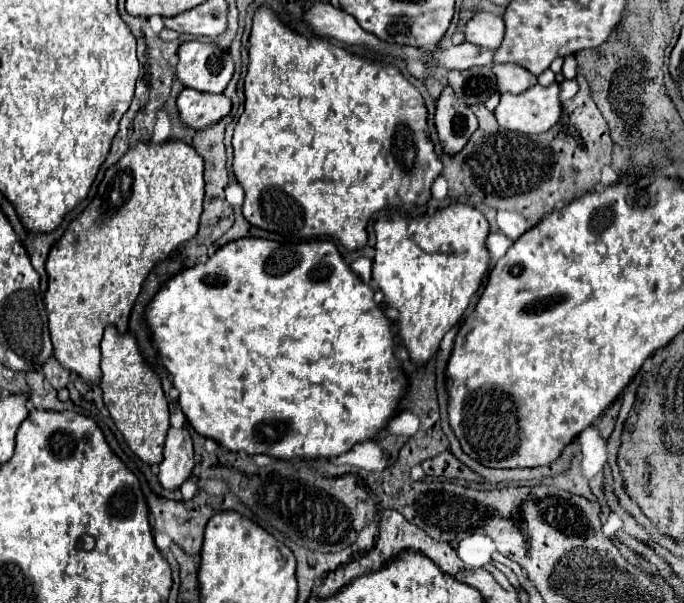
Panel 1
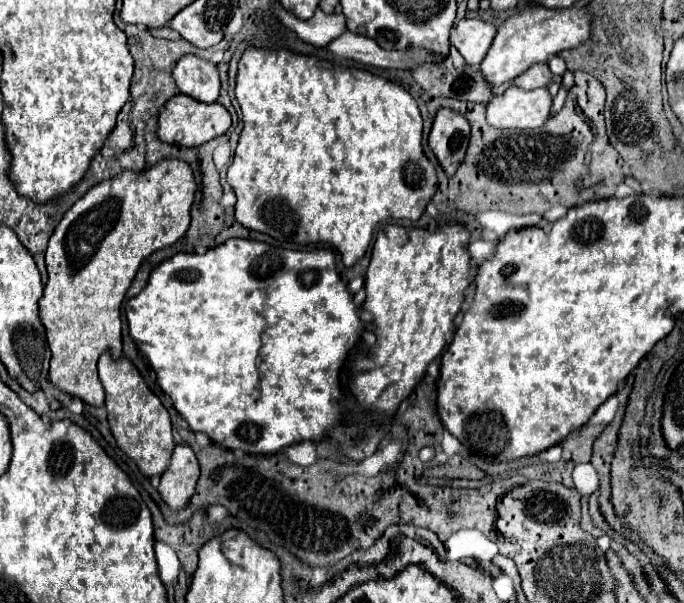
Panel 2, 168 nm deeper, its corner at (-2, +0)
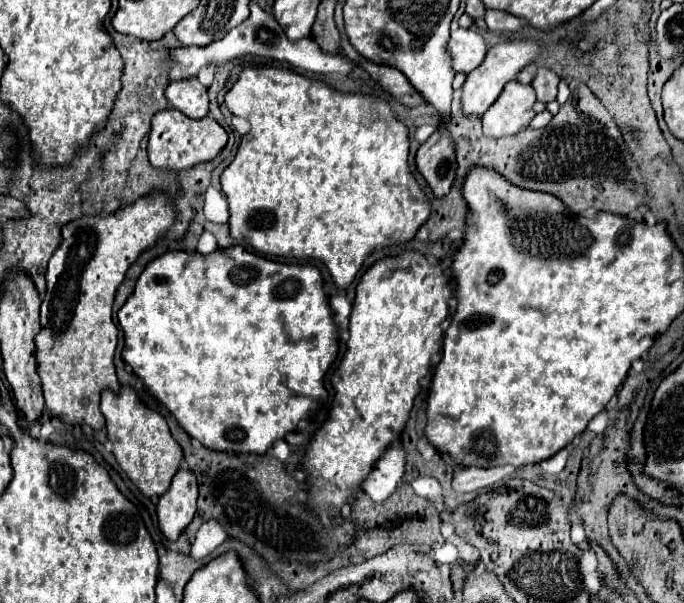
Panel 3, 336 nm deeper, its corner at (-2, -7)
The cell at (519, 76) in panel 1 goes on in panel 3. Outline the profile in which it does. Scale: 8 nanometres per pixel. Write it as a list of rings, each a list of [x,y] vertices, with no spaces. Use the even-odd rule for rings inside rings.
[[[538,67],[534,73],[534,81],[532,81],[538,101],[542,101],[542,103],[554,101],[556,93],[558,93],[558,81],[560,81],[560,77],[554,71],[550,71],[546,67]]]

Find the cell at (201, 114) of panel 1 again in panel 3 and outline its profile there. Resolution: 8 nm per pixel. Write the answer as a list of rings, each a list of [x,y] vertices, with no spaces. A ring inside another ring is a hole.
[[[164,109],[154,115],[152,129],[150,129],[150,141],[148,141],[148,157],[154,167],[164,169],[188,169],[196,163],[214,159],[222,147],[228,141],[226,129],[212,117],[204,119],[190,119],[178,109]]]

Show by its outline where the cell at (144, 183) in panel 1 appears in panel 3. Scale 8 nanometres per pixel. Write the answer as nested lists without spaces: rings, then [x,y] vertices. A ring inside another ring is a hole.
[[[144,195],[136,203],[124,205],[106,215],[84,215],[62,227],[62,241],[56,249],[56,255],[48,261],[46,281],[48,289],[42,299],[40,321],[42,329],[36,335],[36,359],[38,375],[42,379],[46,407],[52,415],[60,417],[66,423],[80,425],[86,423],[92,429],[104,427],[104,415],[100,413],[100,393],[110,387],[112,391],[120,389],[116,369],[114,369],[114,351],[118,343],[118,327],[112,321],[112,303],[120,283],[124,281],[130,265],[144,251],[152,249],[160,239],[166,237],[168,229],[176,221],[176,205],[168,195]]]

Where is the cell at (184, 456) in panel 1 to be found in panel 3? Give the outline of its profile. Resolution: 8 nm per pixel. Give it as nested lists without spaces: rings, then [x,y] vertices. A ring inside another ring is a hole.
[[[180,467],[172,479],[170,489],[160,497],[156,505],[158,525],[168,541],[176,541],[178,535],[190,525],[196,513],[198,481],[194,471]]]

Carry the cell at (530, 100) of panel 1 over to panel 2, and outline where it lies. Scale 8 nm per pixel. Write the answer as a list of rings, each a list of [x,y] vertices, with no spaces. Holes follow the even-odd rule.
[[[510,86],[504,94],[488,102],[486,120],[494,128],[538,128],[550,118],[552,96],[548,88],[524,90]]]

